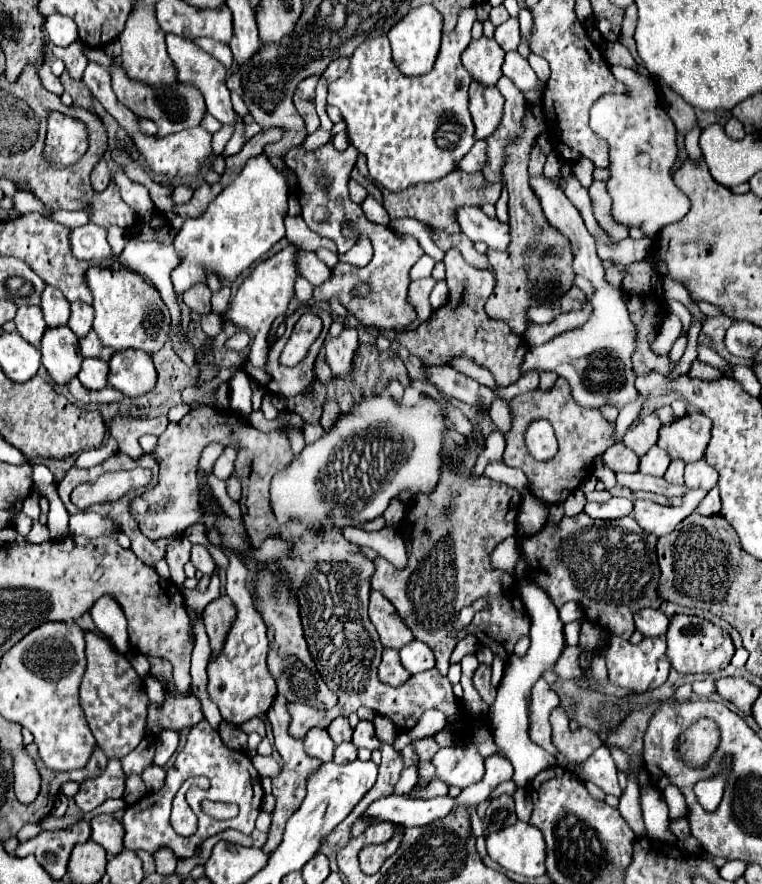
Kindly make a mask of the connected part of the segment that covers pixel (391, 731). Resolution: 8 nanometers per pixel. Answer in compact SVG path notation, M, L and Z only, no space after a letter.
M375 716L373 718L373 724L375 724L375 732L377 732L377 738L385 744L393 744L399 736L397 728L393 728L391 720L389 718L383 718L383 716Z

